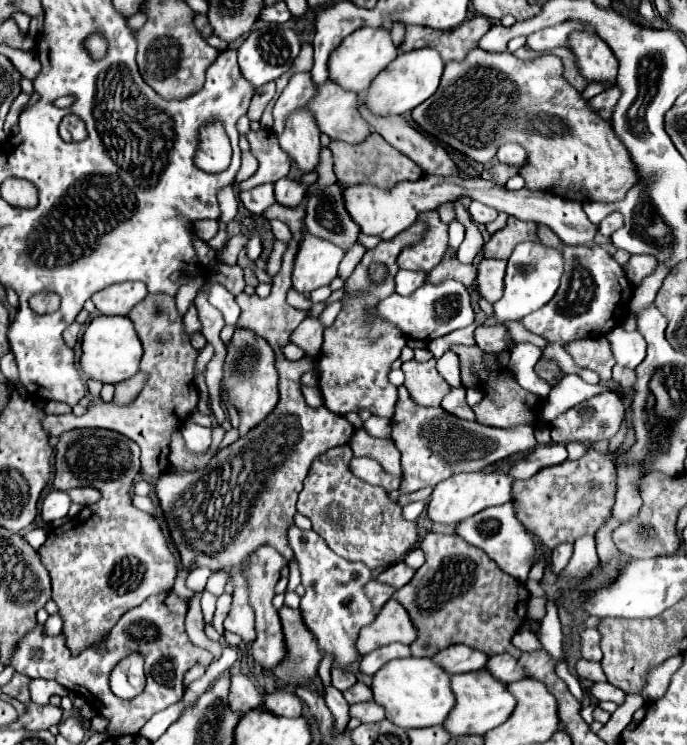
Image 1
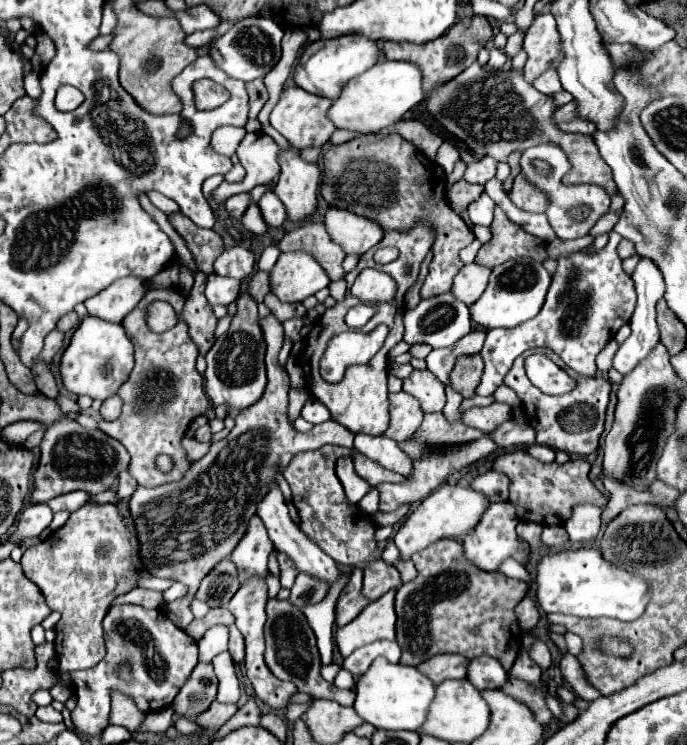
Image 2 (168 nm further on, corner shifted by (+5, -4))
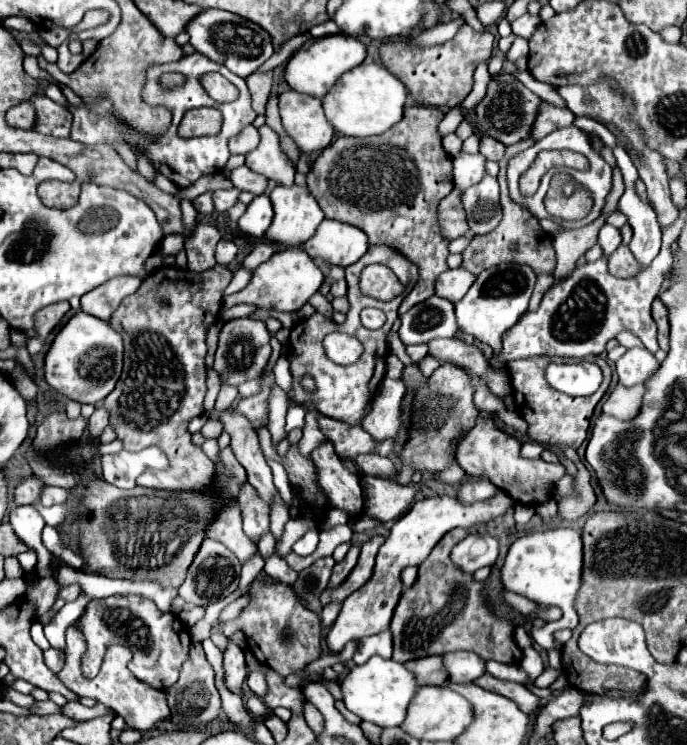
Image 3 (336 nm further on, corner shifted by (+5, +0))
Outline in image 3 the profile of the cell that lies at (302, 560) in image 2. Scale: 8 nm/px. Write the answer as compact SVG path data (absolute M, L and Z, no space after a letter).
M228 408L220 414L216 414L212 410L210 418L214 418L214 416L224 424L224 430L230 432L234 454L244 464L244 468L248 472L248 482L256 488L258 496L268 506L272 506L276 486L274 486L272 470L270 470L270 466L262 454L262 448L258 444L258 434L254 432L254 428L250 428L250 422L244 416L238 416L238 412L232 408Z

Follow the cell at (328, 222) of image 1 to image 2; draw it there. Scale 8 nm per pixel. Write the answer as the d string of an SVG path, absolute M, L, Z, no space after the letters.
M318 220L304 222L302 226L298 226L298 230L286 232L284 238L278 242L278 248L280 252L308 252L320 262L332 282L344 278L344 252L330 240L324 224Z

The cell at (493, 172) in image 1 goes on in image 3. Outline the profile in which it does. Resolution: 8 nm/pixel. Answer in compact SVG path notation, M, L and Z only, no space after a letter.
M454 188L438 206L438 214L442 224L442 236L448 236L448 240L454 240L468 232L468 220L462 208L462 190Z

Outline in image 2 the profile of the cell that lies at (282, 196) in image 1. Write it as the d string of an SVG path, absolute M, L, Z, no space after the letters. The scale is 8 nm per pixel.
M266 192L260 202L258 208L262 212L262 218L266 220L266 224L270 224L270 228L278 228L286 222L286 210L284 204L278 200L278 196L274 192Z

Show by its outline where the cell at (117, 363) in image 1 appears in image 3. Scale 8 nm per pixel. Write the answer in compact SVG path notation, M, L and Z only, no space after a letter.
M76 312L68 324L56 334L44 362L46 382L62 396L80 404L96 404L104 400L122 374L124 342L122 334L116 332L106 320L94 318L86 312Z

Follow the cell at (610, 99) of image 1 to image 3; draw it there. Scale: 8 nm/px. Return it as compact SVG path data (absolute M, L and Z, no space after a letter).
M542 102L538 108L538 120L534 122L534 140L544 138L546 134L564 128L564 126L572 126L574 124L574 114L568 108L558 108L554 104Z

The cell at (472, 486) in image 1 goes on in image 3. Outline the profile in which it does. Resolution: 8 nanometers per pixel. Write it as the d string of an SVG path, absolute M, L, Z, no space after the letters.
M502 490L500 496L482 502L472 502L472 504L466 504L458 496L448 496L448 494L418 500L402 518L394 522L390 530L390 538L386 538L386 542L382 544L376 556L376 568L374 568L374 576L370 578L370 584L362 586L358 592L350 594L342 602L342 612L338 614L334 626L326 634L328 648L332 652L340 652L350 640L360 640L378 634L382 630L388 630L394 608L402 594L400 570L412 564L420 564L446 532L454 528L474 528L476 524L486 524L502 516L510 508L510 504L514 504L514 500L510 500L510 496L506 496L506 492Z

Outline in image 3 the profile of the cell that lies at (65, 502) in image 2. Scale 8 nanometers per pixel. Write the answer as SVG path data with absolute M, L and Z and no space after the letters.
M46 486L46 492L42 492L40 502L42 506L54 506L54 504L64 504L70 498L70 492L58 486Z

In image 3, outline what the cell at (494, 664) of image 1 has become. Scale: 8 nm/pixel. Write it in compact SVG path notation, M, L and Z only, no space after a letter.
M450 652L444 654L446 668L450 668L450 680L456 684L468 684L486 674L486 660L474 652Z

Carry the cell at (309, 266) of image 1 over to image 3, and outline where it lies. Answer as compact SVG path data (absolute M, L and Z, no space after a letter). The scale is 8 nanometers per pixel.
M284 248L284 250L278 250L270 260L266 260L264 264L260 264L254 270L254 276L252 276L250 284L242 292L232 294L232 296L222 300L220 316L224 314L224 310L232 308L234 304L242 304L242 302L256 304L260 308L276 308L276 310L282 310L282 312L296 312L308 302L308 298L314 292L320 290L322 282L324 282L322 270L316 266L314 260L310 260L310 256L306 256L304 250Z

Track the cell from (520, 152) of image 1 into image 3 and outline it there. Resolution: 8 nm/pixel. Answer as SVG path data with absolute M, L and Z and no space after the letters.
M460 152L454 156L454 186L460 190L466 190L482 180L486 174L486 158L482 154L464 154Z

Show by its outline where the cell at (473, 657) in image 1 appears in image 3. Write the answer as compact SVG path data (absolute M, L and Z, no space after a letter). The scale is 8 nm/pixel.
M426 656L420 660L410 660L406 662L406 668L410 668L416 674L420 686L444 684L448 680L448 670L444 666L442 656Z

